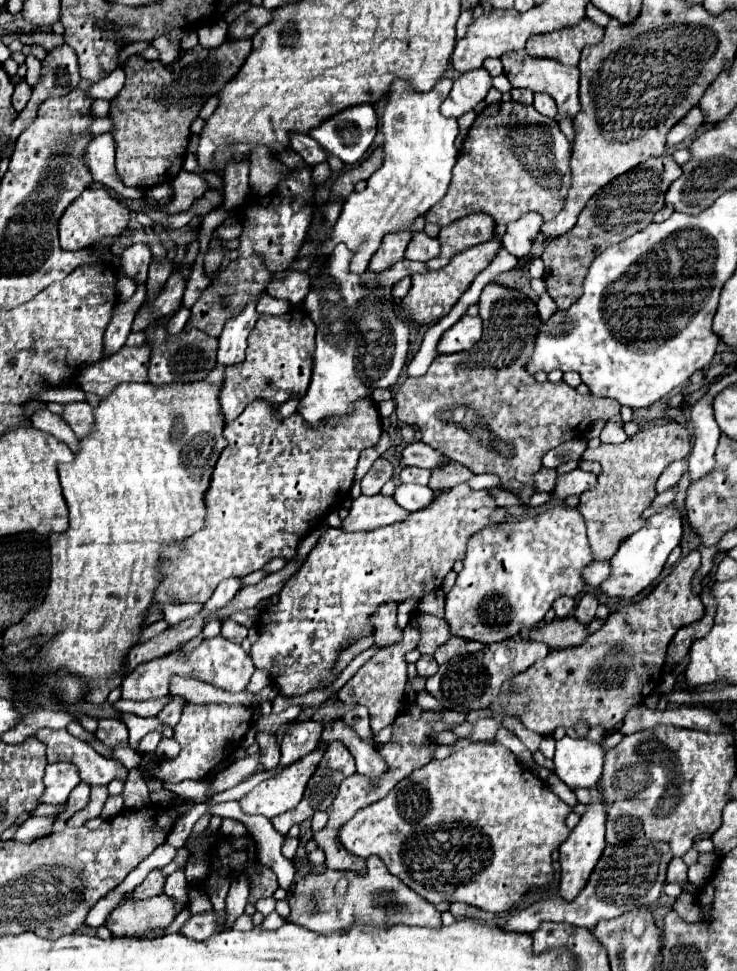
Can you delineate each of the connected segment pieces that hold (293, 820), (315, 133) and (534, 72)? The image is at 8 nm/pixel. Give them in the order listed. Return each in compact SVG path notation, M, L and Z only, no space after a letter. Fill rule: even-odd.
M331 742L331 744L327 746L325 754L323 754L323 760L321 760L317 772L313 774L313 778L309 780L309 784L307 784L307 788L305 788L303 800L297 804L297 808L293 808L293 810L289 810L289 812L285 812L285 814L273 818L273 820L271 820L273 828L275 828L277 832L281 832L281 834L287 834L287 830L289 830L293 824L301 824L305 818L311 818L317 810L327 810L327 808L331 806L333 798L337 796L337 790L339 790L337 786L339 786L339 782L341 782L343 778L351 776L353 770L355 770L355 760L353 760L353 756L349 754L347 746L345 746L345 744L339 744L339 742Z
M357 104L357 106L345 108L337 114L333 114L331 118L323 120L319 126L311 128L307 134L313 140L317 140L327 152L339 156L345 164L355 164L357 160L363 158L363 154L367 152L367 148L371 146L371 142L377 134L377 114L371 104Z
M513 50L501 56L505 76L515 88L531 88L533 92L547 92L553 96L561 116L573 118L579 112L579 68L565 66L563 62L553 62L553 58L533 58L527 50Z

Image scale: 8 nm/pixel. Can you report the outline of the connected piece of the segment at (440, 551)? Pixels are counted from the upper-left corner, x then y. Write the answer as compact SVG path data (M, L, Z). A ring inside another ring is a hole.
M459 484L437 496L435 502L425 510L413 512L405 522L349 534L339 528L329 528L317 546L309 552L301 570L287 580L279 594L279 602L263 608L259 618L259 640L251 648L255 668L267 670L283 696L301 696L313 688L331 684L335 678L325 680L325 684L319 684L319 680L329 674L327 670L333 668L337 654L347 640L355 642L373 630L369 616L375 612L375 608L389 600L403 602L411 596L423 598L427 592L439 588L443 578L451 572L453 564L463 560L467 540L477 530L491 524L489 514L493 508L497 508L497 504L487 494L487 490L471 490L467 484Z

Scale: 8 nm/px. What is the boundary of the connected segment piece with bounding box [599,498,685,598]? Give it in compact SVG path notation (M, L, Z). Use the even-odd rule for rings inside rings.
M679 498L677 504L667 506L665 510L649 516L645 526L631 534L627 540L621 542L617 554L611 558L611 576L599 586L607 596L613 598L631 598L643 588L647 588L663 570L667 556L675 546L679 546L683 538L683 524L685 524L685 502Z

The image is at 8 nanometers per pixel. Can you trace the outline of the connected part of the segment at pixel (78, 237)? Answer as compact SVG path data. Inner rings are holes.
M87 188L79 198L75 198L63 212L59 220L59 242L65 250L81 250L93 246L103 236L121 234L131 220L129 208L109 196L103 188Z

